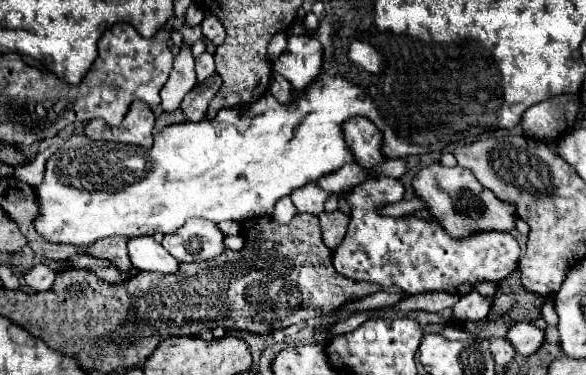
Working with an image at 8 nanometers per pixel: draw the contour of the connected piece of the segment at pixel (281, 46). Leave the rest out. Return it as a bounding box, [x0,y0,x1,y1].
[269,32,287,60]

